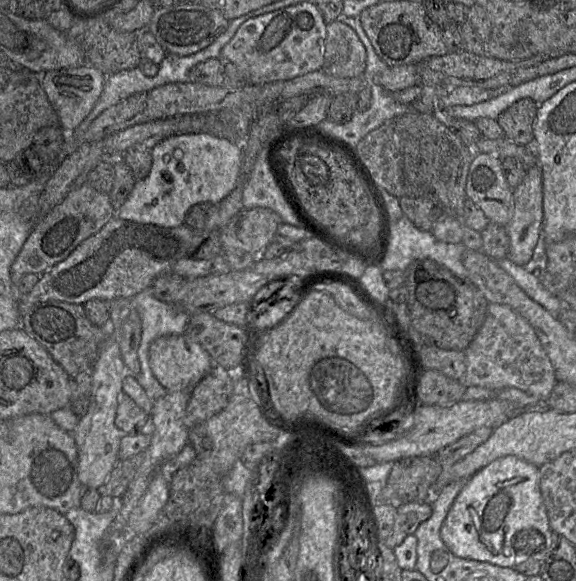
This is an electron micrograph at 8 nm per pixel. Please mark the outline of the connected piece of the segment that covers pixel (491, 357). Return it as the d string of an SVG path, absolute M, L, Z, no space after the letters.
M489 303L485 320L464 353L467 369L463 381L466 386L514 387L547 400L557 383L550 359L534 329L507 305Z

